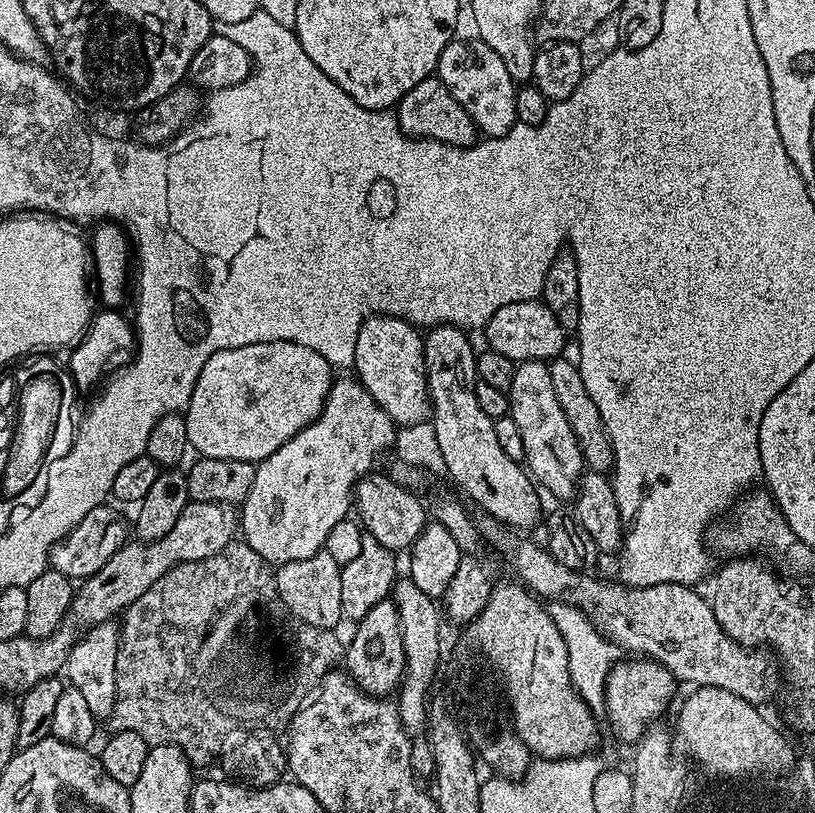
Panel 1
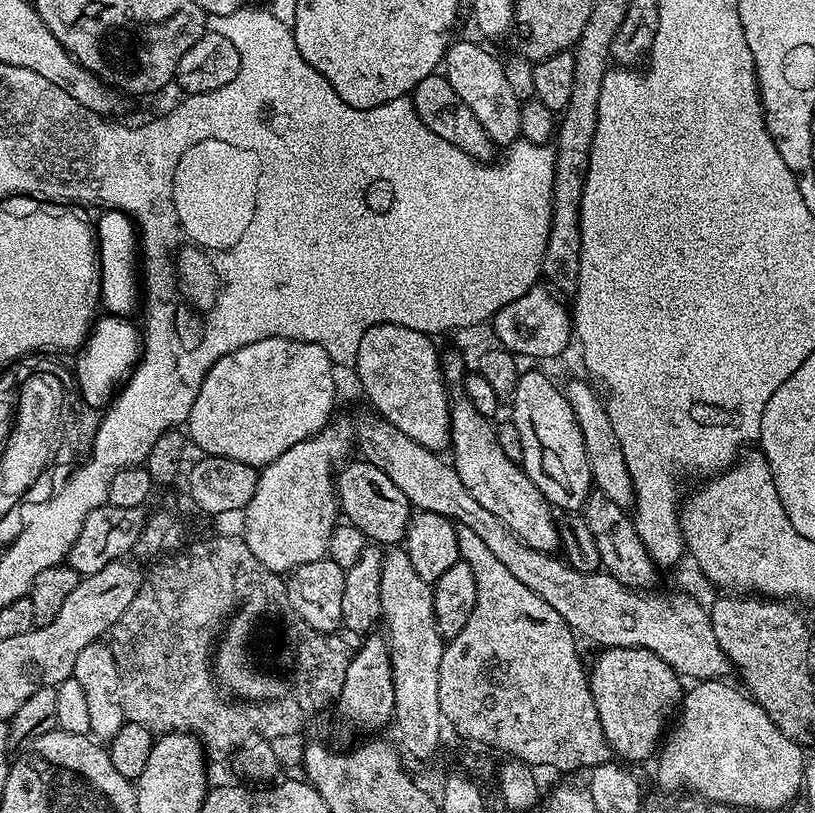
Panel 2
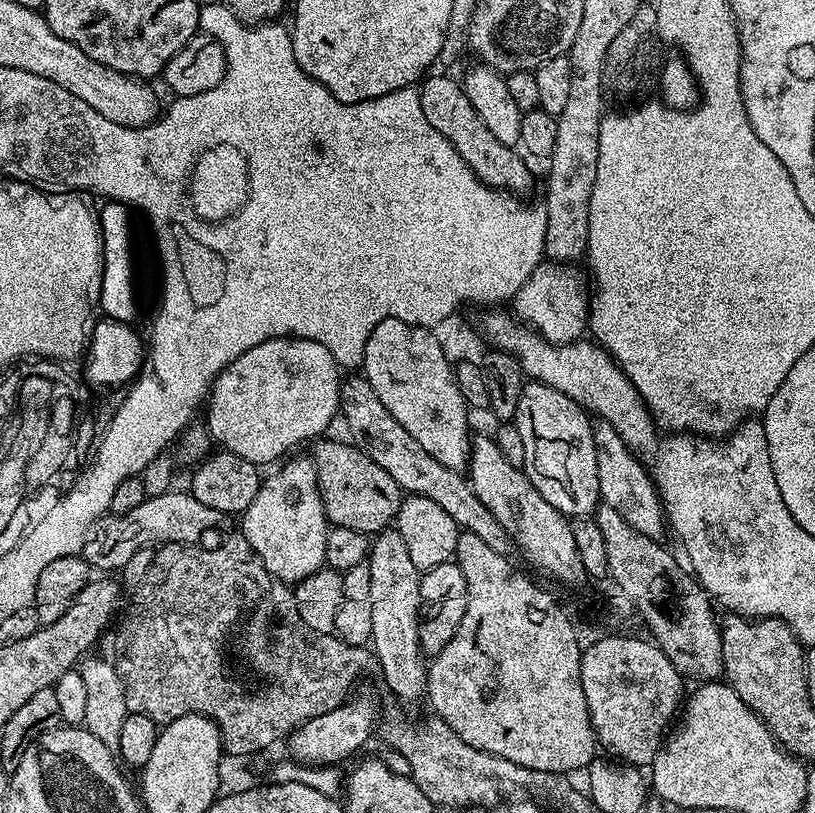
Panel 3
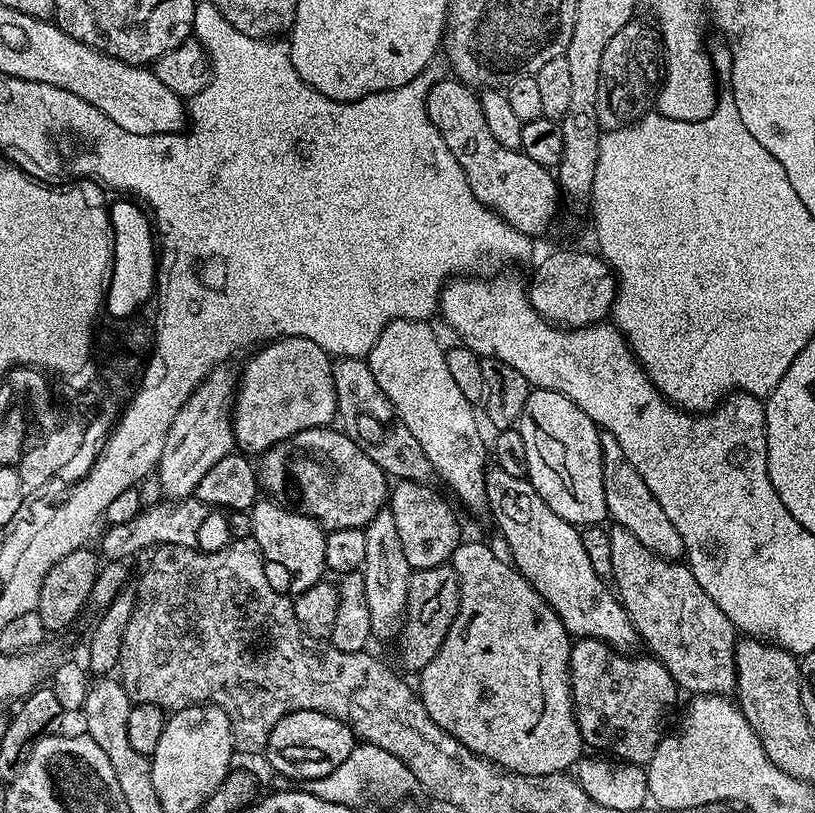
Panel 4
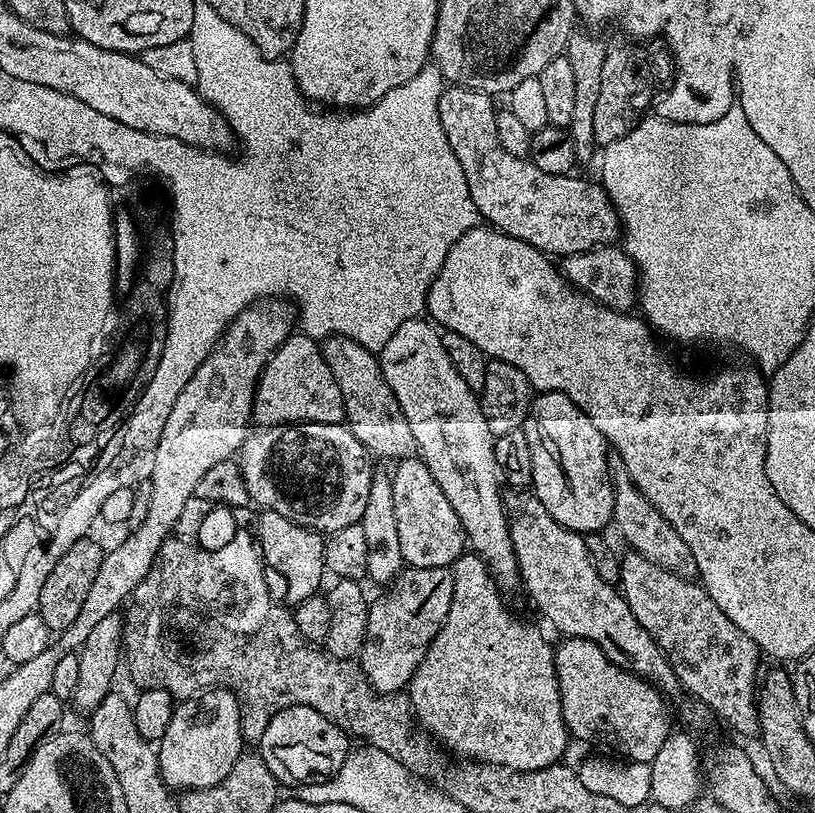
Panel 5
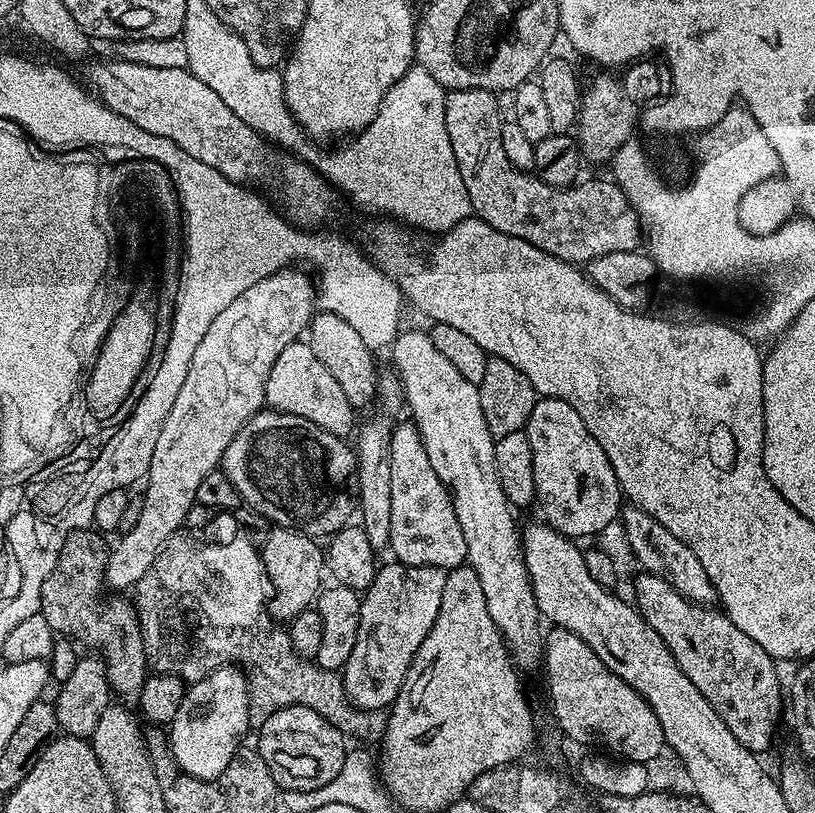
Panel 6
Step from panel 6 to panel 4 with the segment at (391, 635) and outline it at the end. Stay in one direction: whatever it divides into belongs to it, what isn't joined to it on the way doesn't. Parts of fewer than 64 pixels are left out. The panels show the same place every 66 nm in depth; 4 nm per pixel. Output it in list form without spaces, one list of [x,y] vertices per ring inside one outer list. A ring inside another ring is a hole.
[[[451,563],[418,568],[409,578],[408,602],[405,606],[402,627],[398,633],[400,640],[400,660],[412,671],[419,673],[445,641],[445,636],[458,614],[460,587]]]

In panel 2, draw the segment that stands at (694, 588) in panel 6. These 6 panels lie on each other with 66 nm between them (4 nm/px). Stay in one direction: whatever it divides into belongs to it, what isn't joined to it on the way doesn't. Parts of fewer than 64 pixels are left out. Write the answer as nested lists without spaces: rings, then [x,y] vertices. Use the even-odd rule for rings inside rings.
[[[574,378],[567,384],[565,382],[564,393],[567,401],[570,402],[571,409],[574,410],[575,418],[578,419],[578,426],[586,445],[587,461],[590,462],[592,483],[597,491],[606,494],[606,498],[610,498],[610,502],[618,502],[618,506],[626,510],[631,509],[636,503],[636,491],[621,442],[614,431],[613,420],[609,417],[607,405],[601,395],[599,398],[594,392],[595,387],[587,379],[584,380]]]

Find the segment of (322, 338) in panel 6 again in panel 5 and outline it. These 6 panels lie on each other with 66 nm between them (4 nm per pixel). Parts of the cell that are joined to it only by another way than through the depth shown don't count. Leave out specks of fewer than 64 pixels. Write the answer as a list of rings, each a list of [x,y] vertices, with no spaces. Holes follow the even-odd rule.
[[[345,336],[327,337],[322,351],[326,366],[330,366],[330,374],[334,374],[334,382],[338,382],[338,390],[342,390],[343,423],[348,425],[354,438],[358,438],[358,442],[362,442],[362,446],[366,446],[376,458],[381,456],[384,460],[399,462],[405,456],[413,455],[416,439],[414,434],[410,434],[410,422],[406,422],[406,414],[402,414],[398,398],[394,398],[382,374],[377,353]]]

